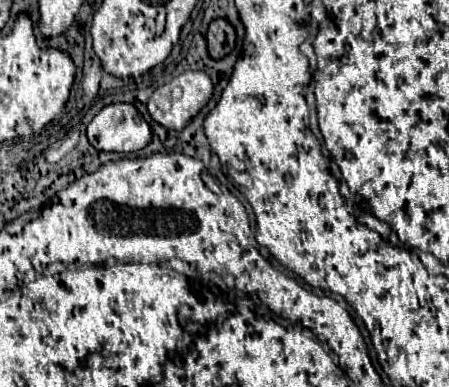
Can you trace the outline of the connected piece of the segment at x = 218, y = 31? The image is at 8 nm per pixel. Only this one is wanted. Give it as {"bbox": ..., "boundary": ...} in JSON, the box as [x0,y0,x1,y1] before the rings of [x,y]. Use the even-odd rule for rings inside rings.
{"bbox":[208,18,236,60],"boundary":[[[226,18],[212,20],[208,28],[208,52],[214,60],[228,56],[236,48],[236,30]]]}

